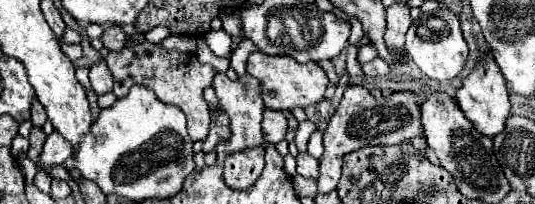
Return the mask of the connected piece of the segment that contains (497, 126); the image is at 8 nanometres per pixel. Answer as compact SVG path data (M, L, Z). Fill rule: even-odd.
M488 54L488 58L490 60L480 62L480 66L476 66L472 74L462 80L462 88L456 94L456 102L464 112L464 116L474 124L474 128L480 134L494 138L496 134L500 134L500 130L506 128L506 118L510 116L510 100L508 100L506 82L500 68L496 66L492 54Z

